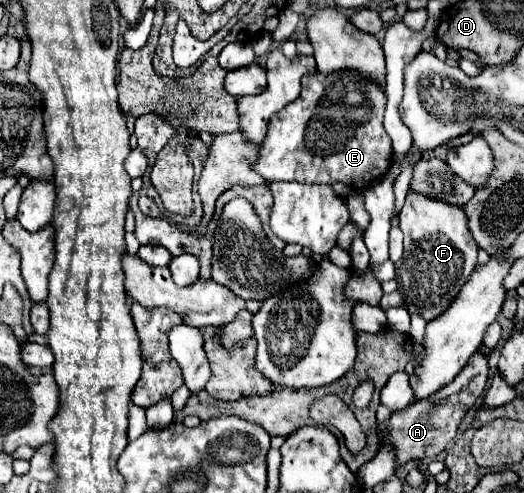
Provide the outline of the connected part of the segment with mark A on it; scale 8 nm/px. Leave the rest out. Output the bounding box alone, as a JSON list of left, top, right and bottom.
[388,353,488,465]

